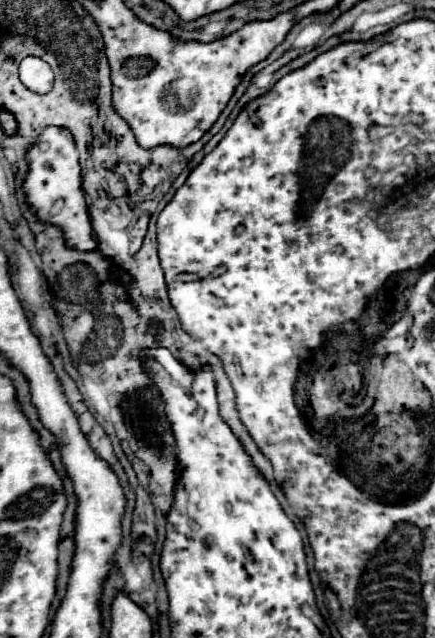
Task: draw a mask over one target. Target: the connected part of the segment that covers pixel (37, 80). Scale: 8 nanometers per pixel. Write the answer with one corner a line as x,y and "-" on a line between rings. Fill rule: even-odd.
25,57
19,65
19,77
33,93
49,93
53,87
53,71
39,57

